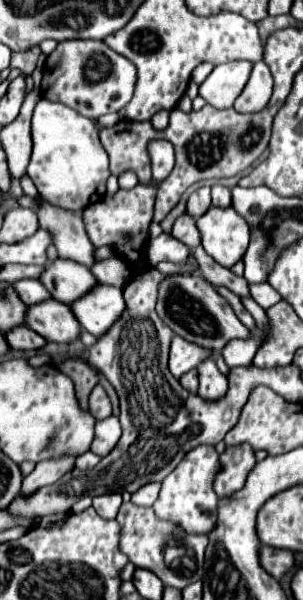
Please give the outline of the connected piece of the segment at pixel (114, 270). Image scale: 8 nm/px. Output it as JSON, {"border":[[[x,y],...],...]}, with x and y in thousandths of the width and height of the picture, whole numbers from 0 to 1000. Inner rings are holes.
{"border":[[[360,430],[347,437],[327,437],[300,447],[307,460],[320,463],[327,473],[366,473],[366,477],[413,477],[426,467],[426,447],[386,433],[386,430]]]}

